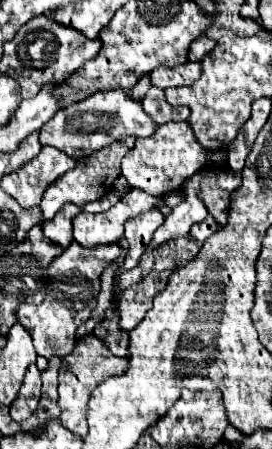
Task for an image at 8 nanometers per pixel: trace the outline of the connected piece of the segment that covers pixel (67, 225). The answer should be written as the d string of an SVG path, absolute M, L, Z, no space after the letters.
M65 204L57 214L55 214L55 218L53 220L49 220L49 222L43 222L41 224L41 228L43 228L43 234L49 238L49 240L53 240L53 242L57 242L57 244L61 244L63 248L65 246L69 246L69 242L73 242L73 232L71 232L71 220L75 218L75 214L77 212L81 212L81 206L77 206L77 204Z

